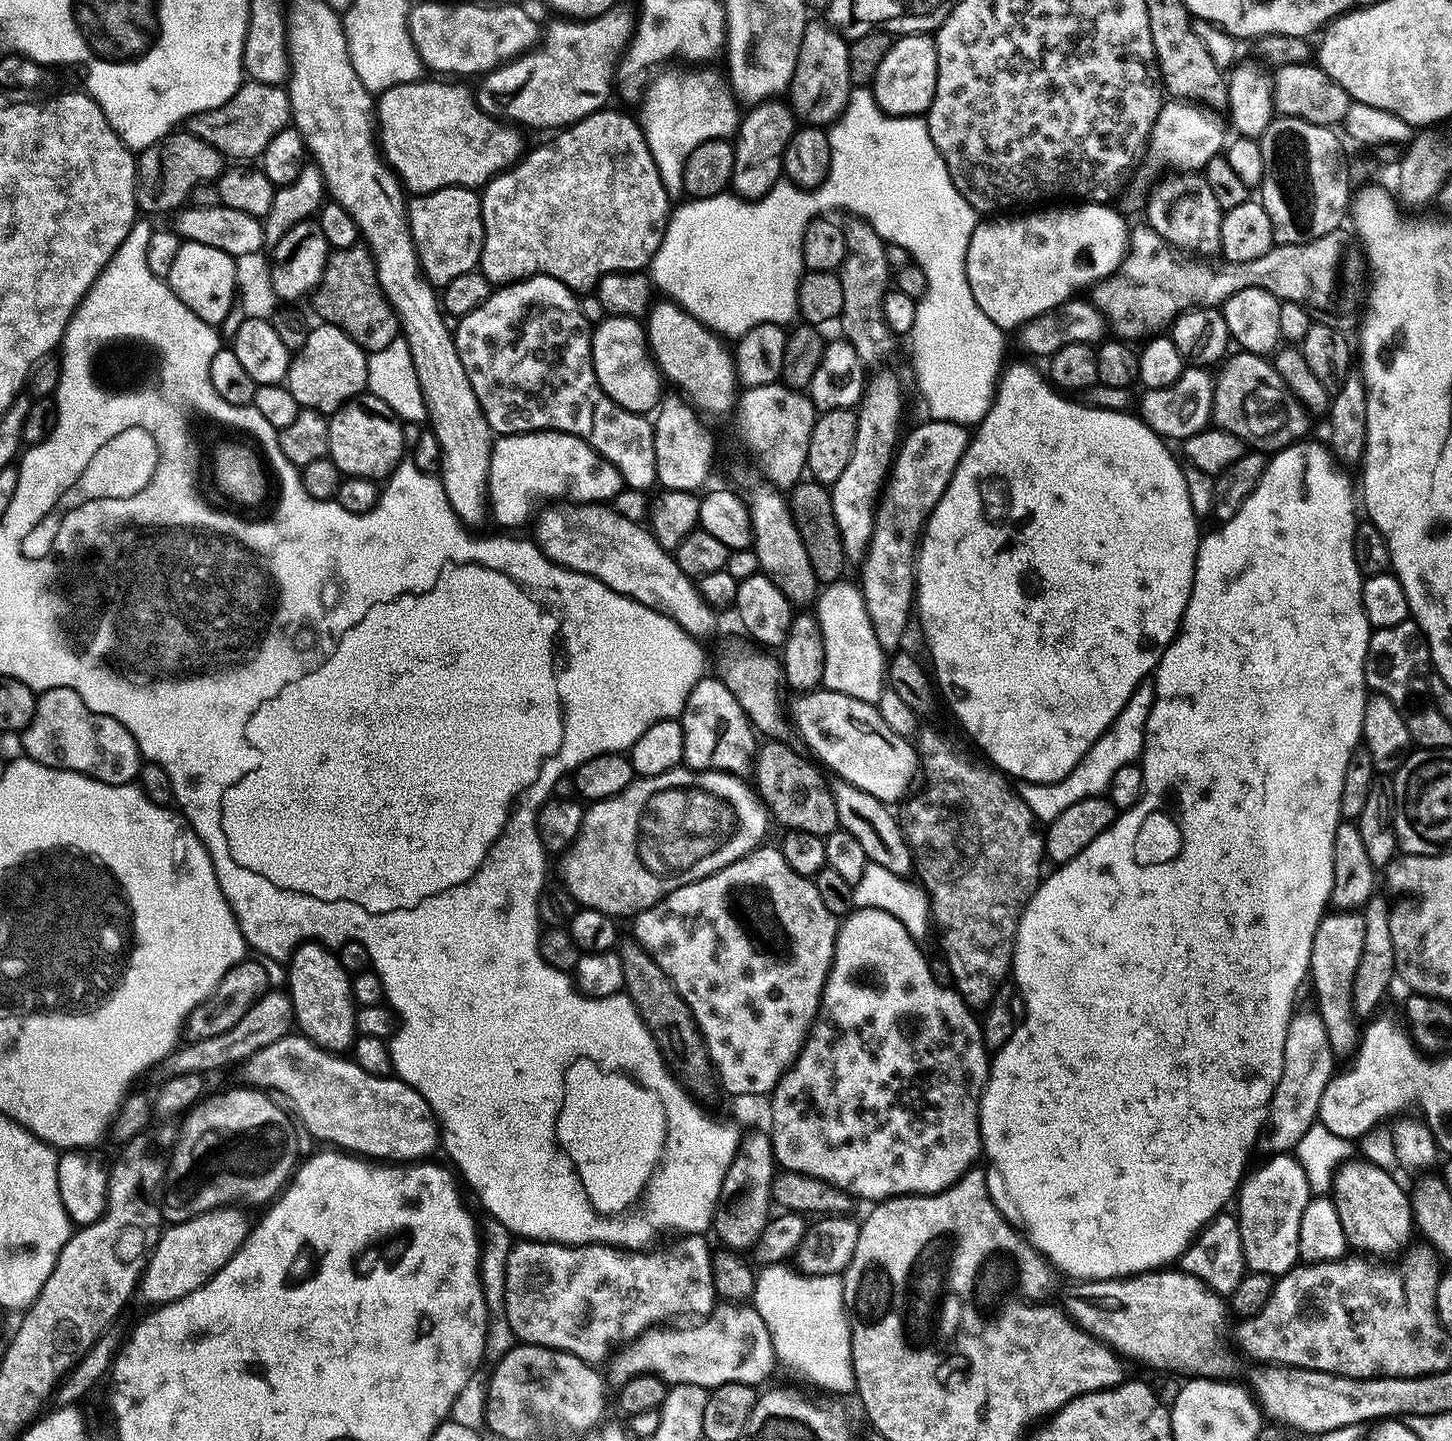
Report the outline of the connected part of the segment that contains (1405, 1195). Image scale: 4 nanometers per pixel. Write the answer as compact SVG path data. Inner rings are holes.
M1363 1158L1349 1161L1336 1173L1334 1199L1349 1249L1357 1248L1360 1251L1357 1253L1369 1257L1392 1256L1411 1242L1412 1232L1414 1236L1412 1201L1406 1188L1404 1192L1403 1186L1394 1177L1391 1171L1380 1169Z

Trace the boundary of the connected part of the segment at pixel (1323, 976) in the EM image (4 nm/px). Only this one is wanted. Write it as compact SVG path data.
M1332 910L1318 922L1318 930L1314 930L1314 946L1310 946L1310 988L1316 991L1315 1009L1326 1022L1326 1035L1330 1037L1330 1046L1337 1057L1348 1058L1359 1048L1362 1039L1361 1029L1356 1029L1358 1017L1352 1011L1352 991L1354 990L1354 974L1358 971L1358 962L1362 962L1362 954L1366 946L1366 922L1363 915L1356 910Z

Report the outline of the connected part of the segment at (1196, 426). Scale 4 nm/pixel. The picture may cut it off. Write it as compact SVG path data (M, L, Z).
M1188 366L1178 378L1178 382L1174 382L1170 386L1147 389L1141 400L1139 397L1138 415L1149 428L1154 429L1165 441L1183 442L1186 438L1203 432L1205 428L1209 427L1212 420L1215 390L1216 382L1209 369Z

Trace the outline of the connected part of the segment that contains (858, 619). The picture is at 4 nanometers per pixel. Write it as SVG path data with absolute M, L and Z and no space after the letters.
M846 581L825 585L814 604L814 615L822 630L823 650L826 653L823 687L830 692L849 694L859 701L875 704L886 684L886 654L874 632L863 592L855 583Z

